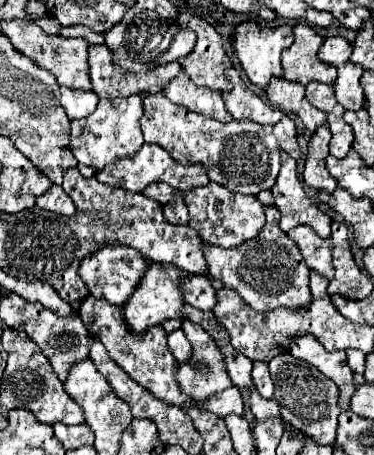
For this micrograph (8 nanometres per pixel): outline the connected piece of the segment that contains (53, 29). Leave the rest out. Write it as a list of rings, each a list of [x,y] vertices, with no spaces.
[[[49,16],[49,18],[41,18],[41,20],[35,20],[35,24],[39,24],[43,28],[43,32],[47,32],[49,36],[57,36],[61,32],[61,24]]]

